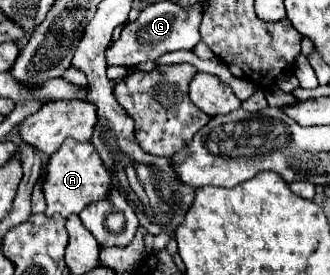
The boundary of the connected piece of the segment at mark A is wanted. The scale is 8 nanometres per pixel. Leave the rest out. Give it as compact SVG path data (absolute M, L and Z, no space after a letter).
M66 139L62 147L48 159L44 167L44 199L46 199L46 215L52 217L54 213L60 213L62 217L70 217L74 213L80 213L86 205L102 199L108 195L110 189L110 175L106 167L102 167L102 161L98 159L98 153L90 143L78 143L74 139Z

